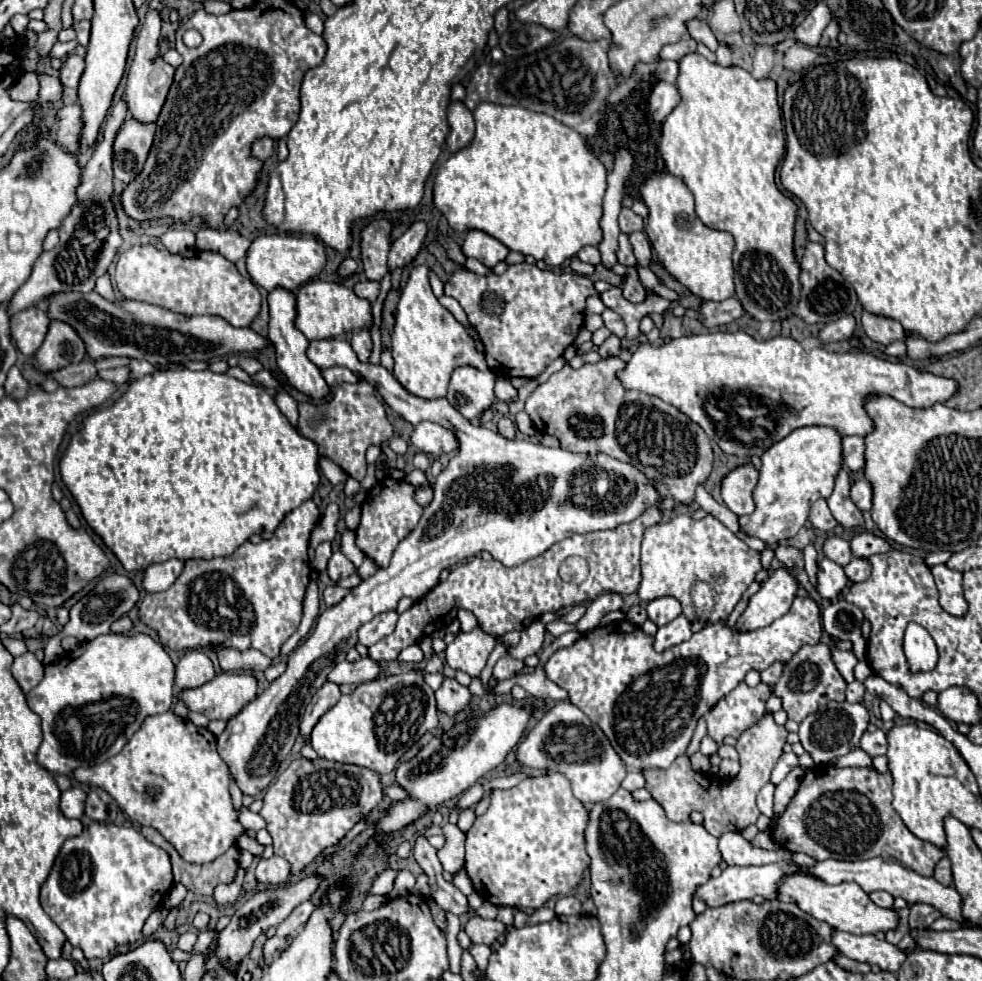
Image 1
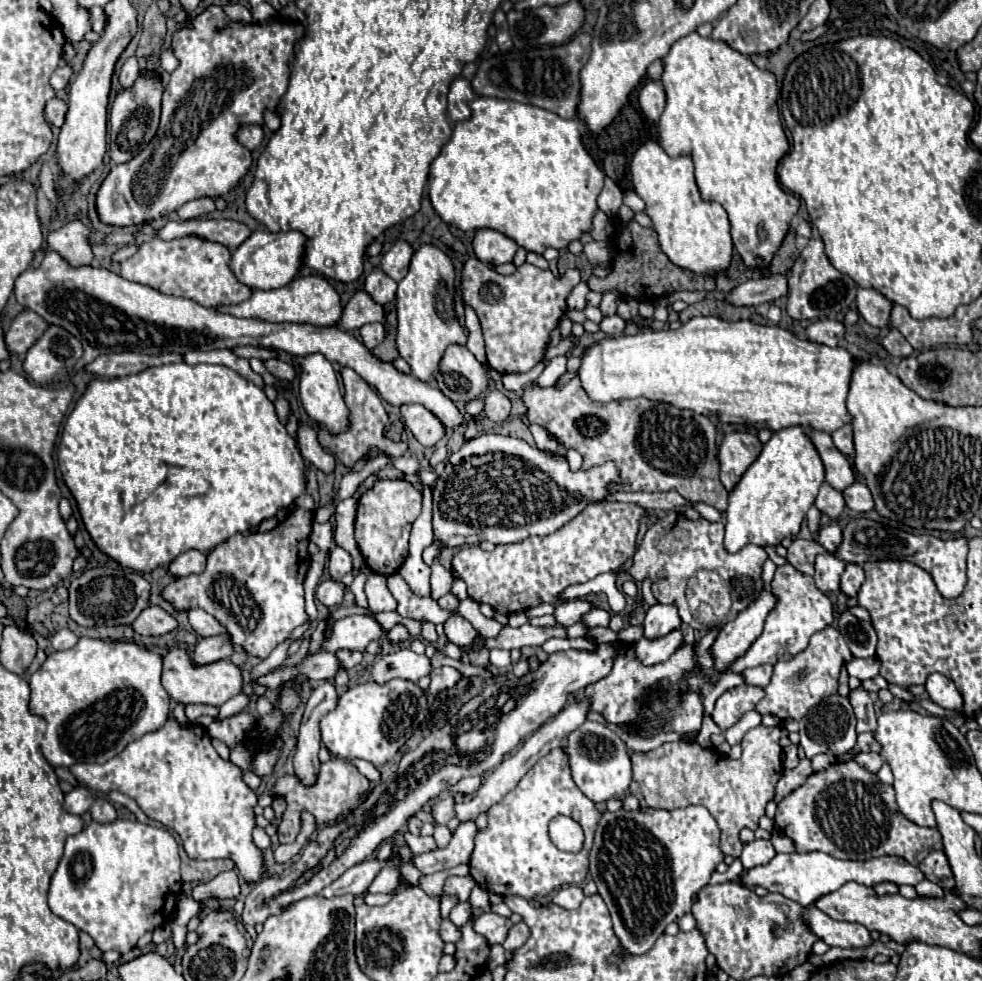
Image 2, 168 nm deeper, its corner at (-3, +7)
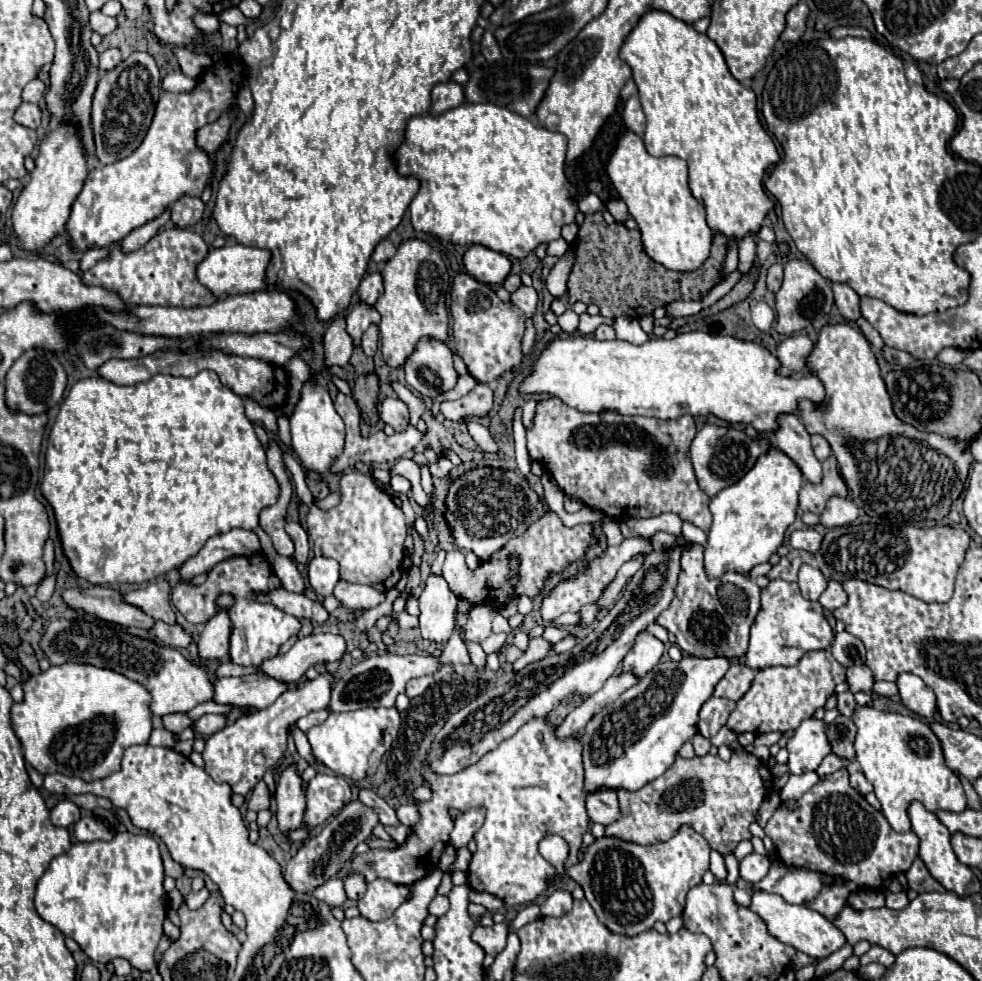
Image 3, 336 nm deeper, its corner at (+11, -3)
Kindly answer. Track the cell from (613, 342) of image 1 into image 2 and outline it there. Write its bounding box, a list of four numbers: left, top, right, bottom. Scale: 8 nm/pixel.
[600,316,626,336]

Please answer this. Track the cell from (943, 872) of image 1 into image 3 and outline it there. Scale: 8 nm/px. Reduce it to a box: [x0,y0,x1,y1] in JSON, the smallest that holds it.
[906,858,944,892]

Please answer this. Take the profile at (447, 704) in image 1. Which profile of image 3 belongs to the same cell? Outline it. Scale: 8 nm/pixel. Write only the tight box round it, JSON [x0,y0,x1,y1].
[406,676,434,698]

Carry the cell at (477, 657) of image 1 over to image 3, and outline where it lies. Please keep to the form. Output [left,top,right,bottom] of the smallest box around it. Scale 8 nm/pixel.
[420,574,456,642]

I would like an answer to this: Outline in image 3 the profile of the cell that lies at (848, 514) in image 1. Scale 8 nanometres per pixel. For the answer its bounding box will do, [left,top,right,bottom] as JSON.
[772,414,822,484]

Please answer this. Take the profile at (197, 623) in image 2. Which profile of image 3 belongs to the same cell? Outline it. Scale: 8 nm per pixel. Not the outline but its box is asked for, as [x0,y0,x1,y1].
[124,578,176,624]

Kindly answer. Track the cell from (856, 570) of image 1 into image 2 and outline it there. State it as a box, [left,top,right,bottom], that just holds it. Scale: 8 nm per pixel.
[840,564,864,596]

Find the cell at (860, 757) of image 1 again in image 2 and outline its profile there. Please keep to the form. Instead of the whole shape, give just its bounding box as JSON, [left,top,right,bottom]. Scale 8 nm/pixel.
[854,752,884,772]

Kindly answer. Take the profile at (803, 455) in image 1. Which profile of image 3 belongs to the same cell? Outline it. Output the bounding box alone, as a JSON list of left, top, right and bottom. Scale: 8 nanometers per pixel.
[704,448,800,578]

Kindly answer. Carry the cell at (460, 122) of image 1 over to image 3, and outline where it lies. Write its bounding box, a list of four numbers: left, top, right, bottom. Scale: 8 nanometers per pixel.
[432,80,464,114]

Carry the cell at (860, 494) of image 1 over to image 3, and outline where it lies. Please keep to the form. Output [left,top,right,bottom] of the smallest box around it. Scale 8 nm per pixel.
[820,496,858,528]

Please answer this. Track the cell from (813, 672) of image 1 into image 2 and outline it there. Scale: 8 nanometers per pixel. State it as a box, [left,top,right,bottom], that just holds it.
[756,628,852,720]

